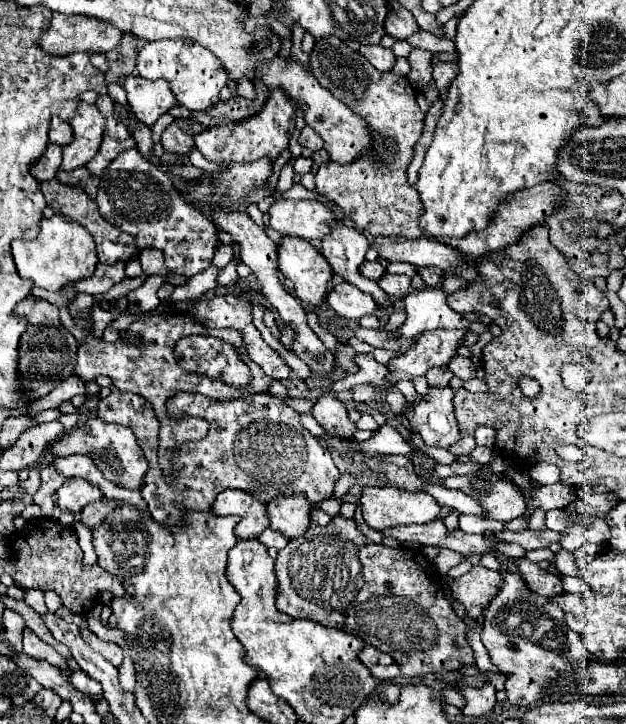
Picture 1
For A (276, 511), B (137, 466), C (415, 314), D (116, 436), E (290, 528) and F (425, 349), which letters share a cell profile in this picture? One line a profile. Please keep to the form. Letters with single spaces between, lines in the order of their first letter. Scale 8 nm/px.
A E
B D
C
F

